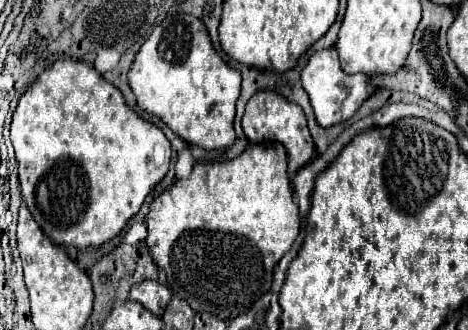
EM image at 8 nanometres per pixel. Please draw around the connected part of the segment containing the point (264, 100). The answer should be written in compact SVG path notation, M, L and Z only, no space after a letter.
M261 90L253 94L253 98L247 102L247 110L243 114L243 132L251 142L265 142L265 140L281 142L289 156L289 176L293 176L301 166L305 166L315 152L315 144L307 128L303 110L297 104L287 102L279 94L273 94L271 90Z

